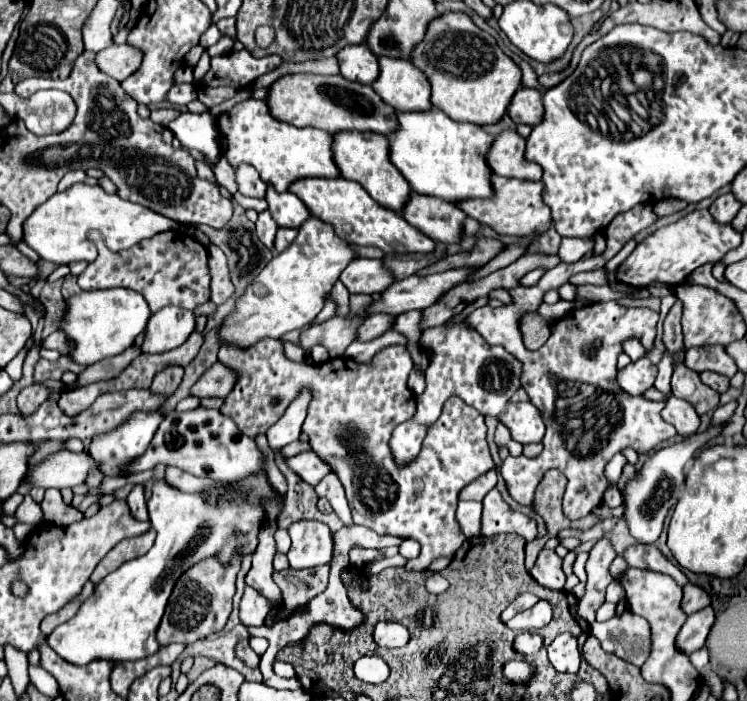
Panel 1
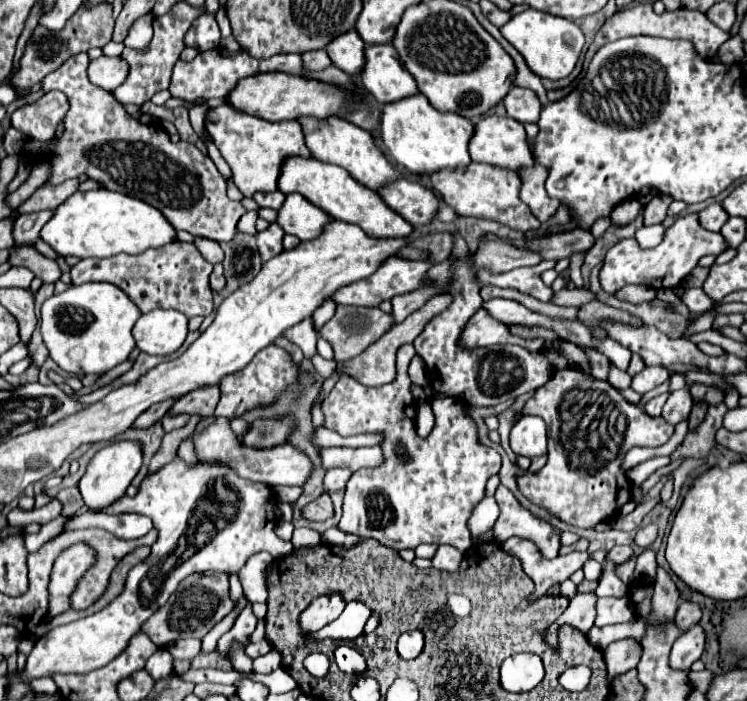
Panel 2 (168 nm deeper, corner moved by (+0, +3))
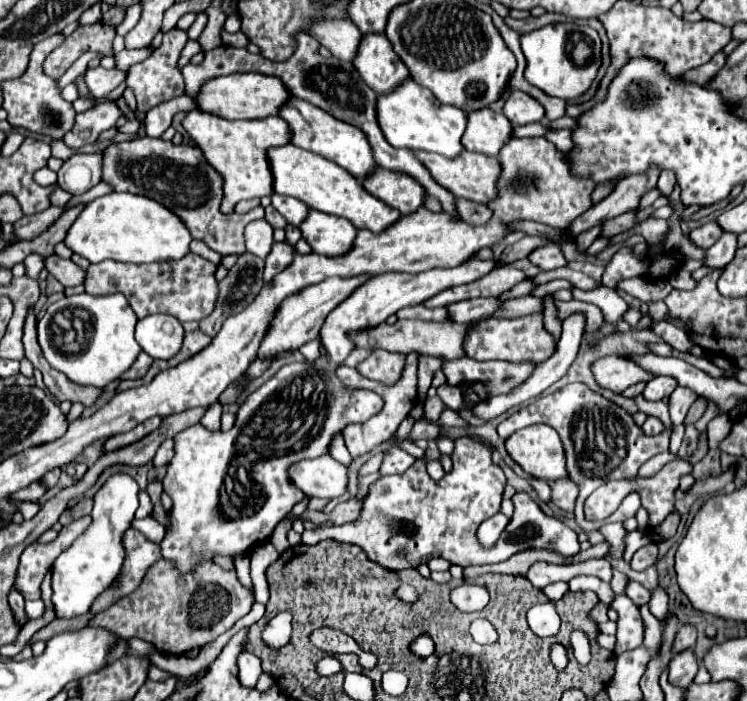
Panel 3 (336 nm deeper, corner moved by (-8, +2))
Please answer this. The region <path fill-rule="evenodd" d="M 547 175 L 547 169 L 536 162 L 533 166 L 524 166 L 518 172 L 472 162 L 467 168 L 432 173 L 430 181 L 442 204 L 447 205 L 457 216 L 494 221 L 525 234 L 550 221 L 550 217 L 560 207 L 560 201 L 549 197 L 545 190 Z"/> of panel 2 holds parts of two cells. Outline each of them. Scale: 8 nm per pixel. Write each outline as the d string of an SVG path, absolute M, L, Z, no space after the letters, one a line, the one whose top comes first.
M472 162L467 168L432 173L430 181L442 204L447 205L457 216L494 221L521 234L530 229L536 230L542 224L521 197L522 179L519 172Z
M534 162L533 166L524 166L524 169L518 172L522 179L521 197L525 204L528 205L540 223L550 221L550 217L560 207L560 201L549 197L547 190L545 190L547 169Z

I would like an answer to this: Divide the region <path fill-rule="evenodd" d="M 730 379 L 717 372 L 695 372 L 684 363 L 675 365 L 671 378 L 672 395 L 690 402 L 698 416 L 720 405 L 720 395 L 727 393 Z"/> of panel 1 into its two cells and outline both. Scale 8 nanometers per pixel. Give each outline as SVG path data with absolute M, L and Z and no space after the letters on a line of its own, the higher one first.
M675 365L671 378L672 395L690 402L698 416L703 416L720 405L720 394L701 382L699 374L685 366Z
M704 371L698 374L703 384L706 384L720 395L727 393L727 390L730 388L730 379L721 374L717 374L717 372Z

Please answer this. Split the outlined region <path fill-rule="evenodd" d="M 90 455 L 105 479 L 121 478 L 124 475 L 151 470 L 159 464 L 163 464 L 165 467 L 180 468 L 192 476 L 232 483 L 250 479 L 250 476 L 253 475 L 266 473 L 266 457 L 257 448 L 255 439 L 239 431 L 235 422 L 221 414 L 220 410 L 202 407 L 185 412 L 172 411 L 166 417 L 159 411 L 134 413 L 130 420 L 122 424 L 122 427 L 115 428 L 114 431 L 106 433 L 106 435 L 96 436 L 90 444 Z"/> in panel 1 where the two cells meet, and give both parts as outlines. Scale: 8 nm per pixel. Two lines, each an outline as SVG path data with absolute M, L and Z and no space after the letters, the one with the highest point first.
M198 407L195 410L172 411L161 421L150 448L126 469L126 475L151 470L159 464L173 466L196 477L235 483L250 476L266 473L266 457L254 438L239 431L235 422L218 409Z
M159 411L134 413L130 420L127 420L122 427L115 428L114 431L106 433L106 435L98 435L90 444L90 455L98 465L99 472L105 479L121 478L126 475L126 469L134 463L134 460L143 456L143 453L150 448L154 434L164 420L164 415Z

